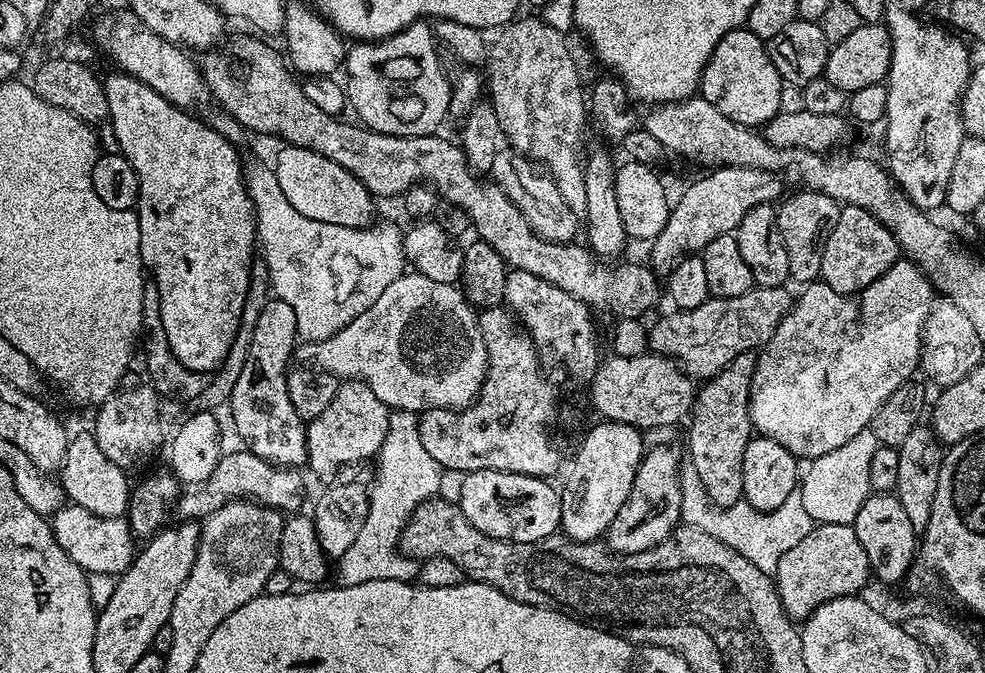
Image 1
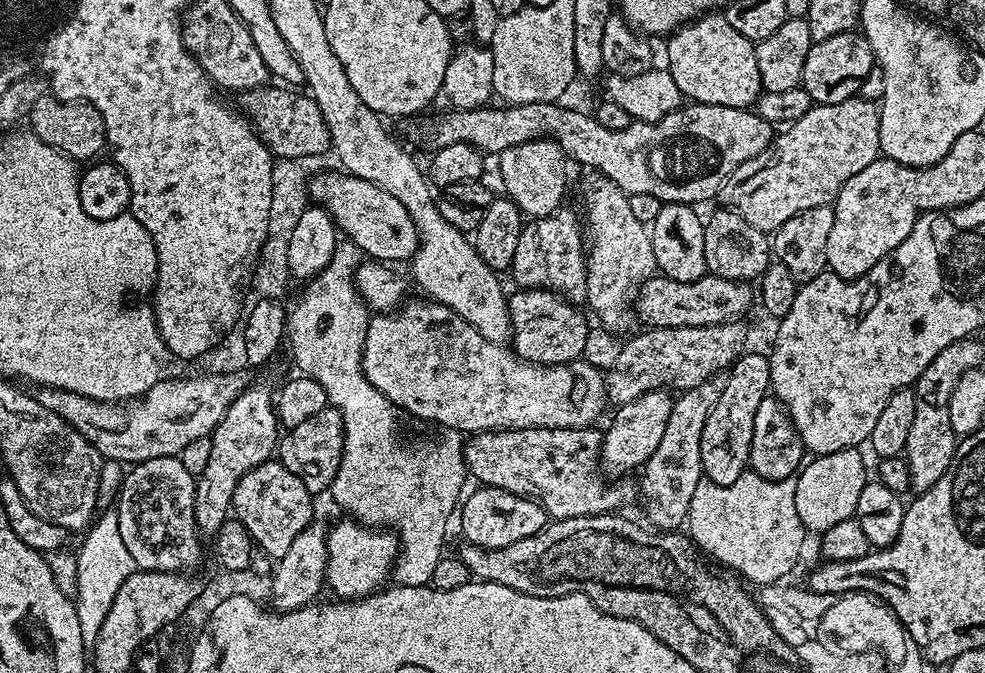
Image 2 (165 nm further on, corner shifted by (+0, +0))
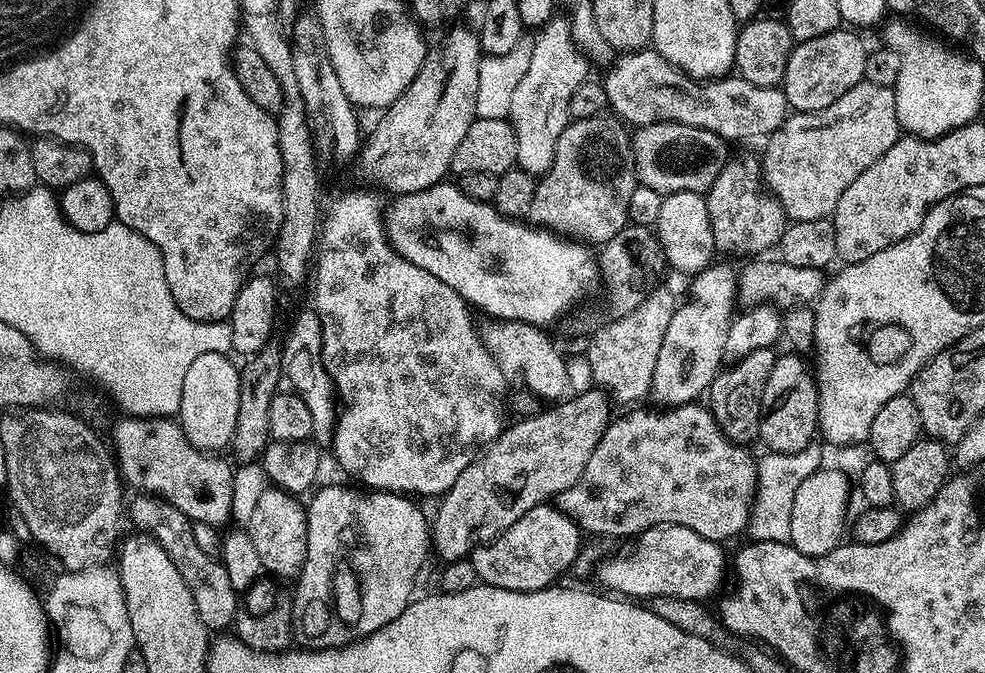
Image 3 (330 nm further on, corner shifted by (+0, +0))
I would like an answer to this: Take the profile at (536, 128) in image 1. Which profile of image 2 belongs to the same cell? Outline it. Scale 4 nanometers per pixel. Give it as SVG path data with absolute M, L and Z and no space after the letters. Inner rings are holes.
M596 184L588 188L588 193L584 196L584 208L588 211L586 216L586 236L590 241L590 251L588 258L588 298L587 307L592 307L592 312L597 316L599 323L608 332L613 334L627 333L634 321L634 305L636 297L639 295L640 287L654 275L657 271L656 259L654 258L654 246L652 238L646 224L634 216L630 208L629 195L622 189L613 187L612 196L600 192Z

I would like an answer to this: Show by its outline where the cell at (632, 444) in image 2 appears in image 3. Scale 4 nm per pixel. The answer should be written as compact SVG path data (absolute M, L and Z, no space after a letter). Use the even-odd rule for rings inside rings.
M713 262L695 273L691 280L688 301L677 303L654 366L650 396L657 400L657 405L665 408L695 404L711 388L714 378L722 370L726 334L738 308L738 272L735 267L732 269L728 264Z

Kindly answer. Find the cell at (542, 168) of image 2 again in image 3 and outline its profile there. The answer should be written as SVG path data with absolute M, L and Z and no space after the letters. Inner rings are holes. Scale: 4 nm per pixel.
M554 16L535 36L537 38L530 46L528 69L512 94L508 119L518 138L517 167L532 175L541 176L553 164L557 140L571 121L571 95L588 78L590 64L573 41L572 31L565 17Z

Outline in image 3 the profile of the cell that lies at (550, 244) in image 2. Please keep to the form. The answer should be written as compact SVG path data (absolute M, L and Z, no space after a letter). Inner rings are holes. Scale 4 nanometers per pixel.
M612 114L572 120L557 140L553 164L536 181L527 219L565 238L602 246L628 227L627 211L637 185L629 129Z

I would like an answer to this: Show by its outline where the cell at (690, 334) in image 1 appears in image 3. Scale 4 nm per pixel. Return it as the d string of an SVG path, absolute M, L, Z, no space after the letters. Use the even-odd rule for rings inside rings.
M600 390L573 395L570 399L572 400L565 399L555 406L545 407L548 408L545 412L536 412L517 424L509 423L471 464L464 467L462 474L458 474L458 482L454 482L454 486L450 486L450 490L439 497L436 517L433 515L430 520L430 548L435 555L437 552L441 556L441 561L465 559L480 545L498 539L527 511L547 505L584 477L586 466L602 434L608 429L610 400Z

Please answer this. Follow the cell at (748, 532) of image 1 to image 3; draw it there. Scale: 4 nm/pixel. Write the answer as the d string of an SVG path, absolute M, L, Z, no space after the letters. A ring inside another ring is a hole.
M812 441L802 451L794 454L766 452L757 461L756 500L752 505L748 534L752 540L790 542L790 517L794 495L798 486L806 477L819 471L823 465L822 448L817 441Z

